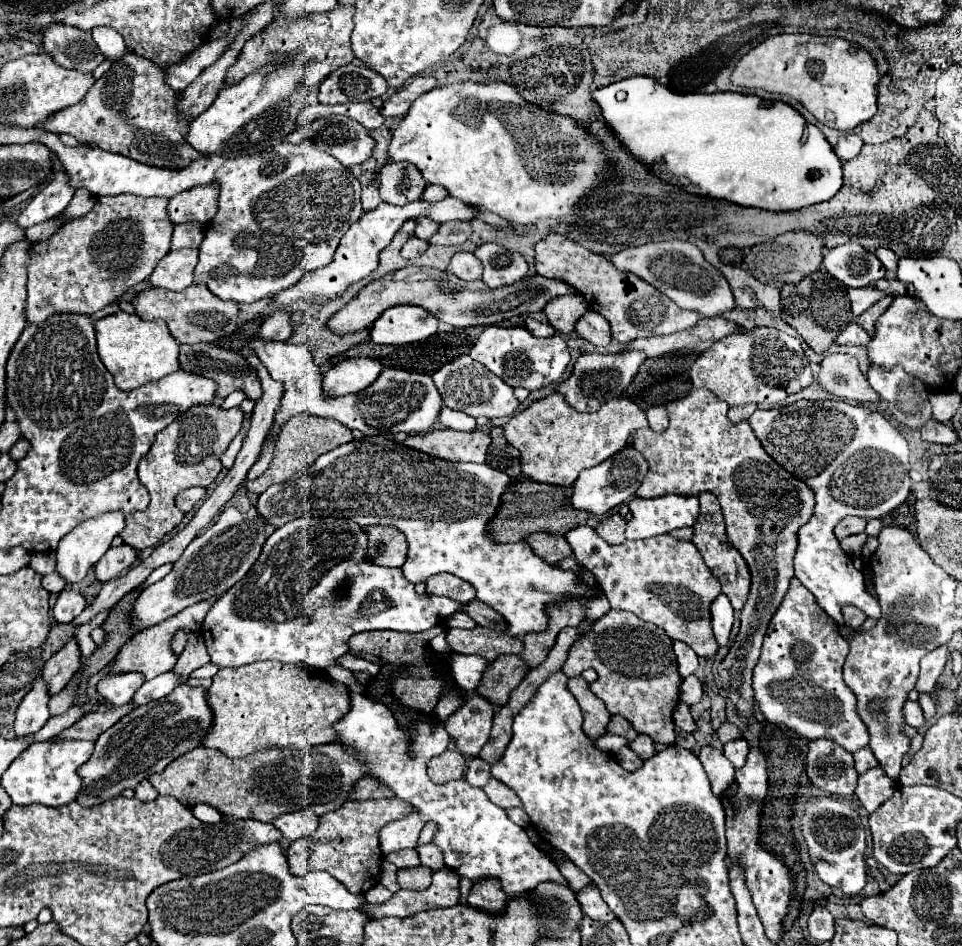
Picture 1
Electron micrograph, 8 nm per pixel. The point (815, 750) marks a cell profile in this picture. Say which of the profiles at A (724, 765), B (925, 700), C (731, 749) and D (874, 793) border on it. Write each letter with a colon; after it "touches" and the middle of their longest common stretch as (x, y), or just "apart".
A: apart
B: apart
C: apart
D: touches (856, 786)

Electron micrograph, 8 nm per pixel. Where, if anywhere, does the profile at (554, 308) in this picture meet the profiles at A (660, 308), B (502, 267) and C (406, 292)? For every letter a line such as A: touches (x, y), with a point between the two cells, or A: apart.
A: touches (584, 299)
B: apart
C: touches (556, 296)

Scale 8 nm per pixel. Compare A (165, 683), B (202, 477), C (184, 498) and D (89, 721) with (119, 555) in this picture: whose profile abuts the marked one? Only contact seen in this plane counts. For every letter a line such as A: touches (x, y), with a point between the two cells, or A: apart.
A: apart
B: touches (131, 546)
C: apart
D: apart

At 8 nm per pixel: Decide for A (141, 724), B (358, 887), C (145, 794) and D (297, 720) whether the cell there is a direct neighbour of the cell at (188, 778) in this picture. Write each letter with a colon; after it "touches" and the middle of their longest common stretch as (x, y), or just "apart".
A: touches (172, 761)
B: touches (336, 809)
C: touches (153, 786)
D: touches (265, 749)

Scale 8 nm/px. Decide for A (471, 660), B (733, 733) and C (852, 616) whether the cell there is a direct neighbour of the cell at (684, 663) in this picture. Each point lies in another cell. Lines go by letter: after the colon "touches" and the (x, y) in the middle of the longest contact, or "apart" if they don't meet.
A: apart
B: apart
C: apart

